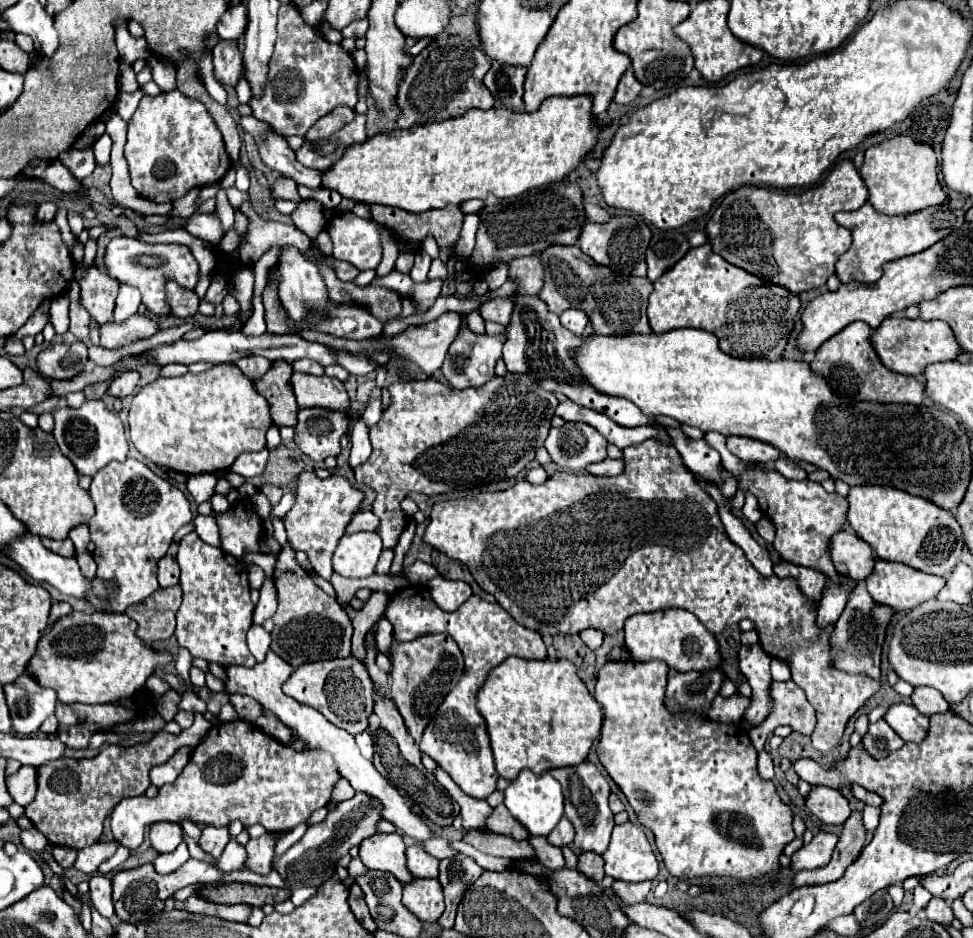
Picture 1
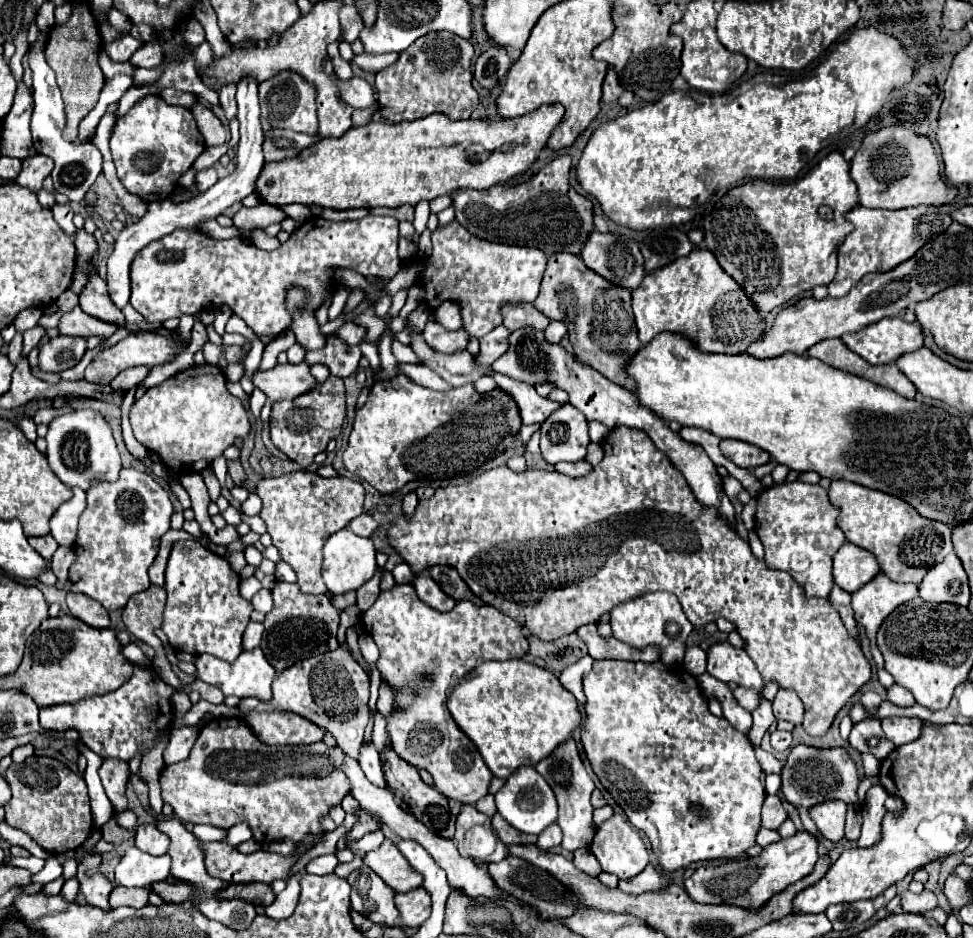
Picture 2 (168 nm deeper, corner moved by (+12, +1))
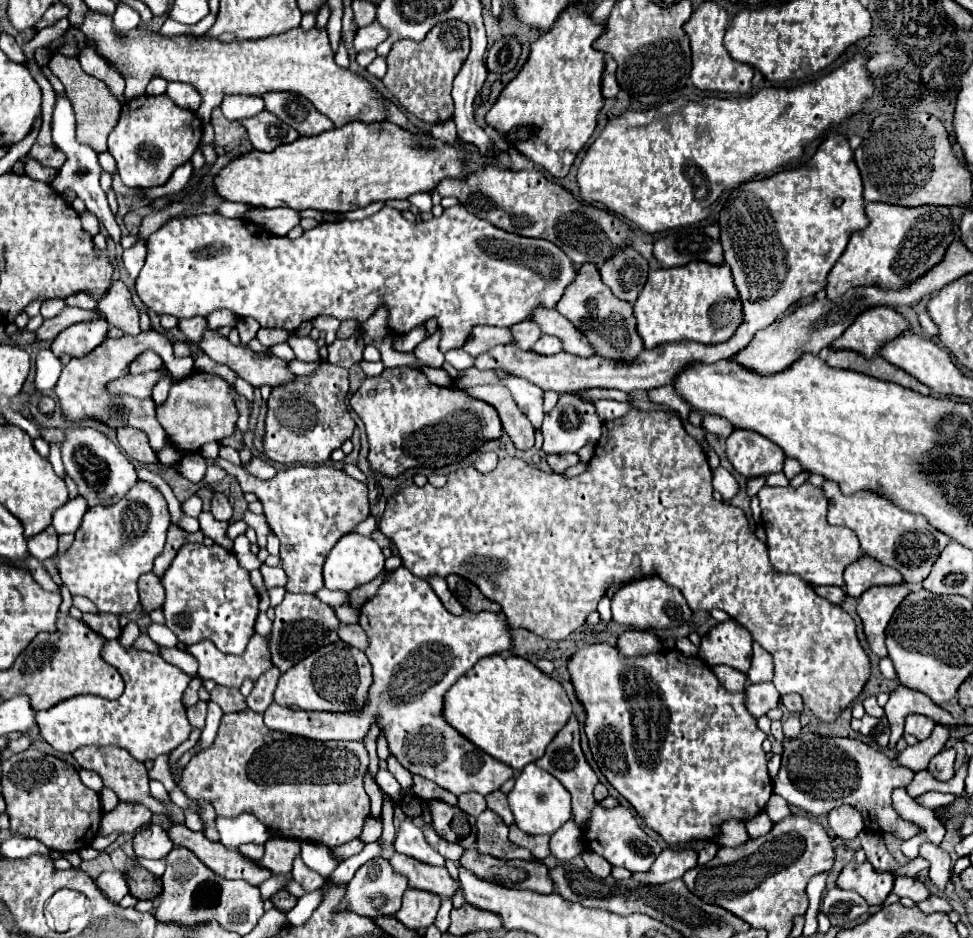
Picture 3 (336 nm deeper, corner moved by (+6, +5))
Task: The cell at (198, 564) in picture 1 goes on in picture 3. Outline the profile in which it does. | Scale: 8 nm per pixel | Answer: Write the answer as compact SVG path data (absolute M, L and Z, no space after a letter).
M184 544L166 570L162 584L166 588L166 602L162 606L166 626L182 644L190 646L212 640L226 654L244 652L258 616L258 592L230 550L222 546Z

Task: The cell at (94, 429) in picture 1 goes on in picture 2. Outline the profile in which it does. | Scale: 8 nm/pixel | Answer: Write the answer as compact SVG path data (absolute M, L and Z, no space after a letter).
M72 410L68 414L58 416L50 422L48 434L48 464L52 472L68 486L68 488L82 488L84 492L94 482L114 482L118 480L118 472L122 470L120 454L116 442L112 438L112 430L108 422L94 410Z

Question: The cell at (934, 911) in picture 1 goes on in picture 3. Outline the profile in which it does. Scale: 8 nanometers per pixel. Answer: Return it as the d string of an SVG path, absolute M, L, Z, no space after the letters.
M898 876L894 882L894 894L898 896L908 896L912 898L916 904L926 900L930 896L930 890L926 888L926 884L918 878L910 878L910 876Z

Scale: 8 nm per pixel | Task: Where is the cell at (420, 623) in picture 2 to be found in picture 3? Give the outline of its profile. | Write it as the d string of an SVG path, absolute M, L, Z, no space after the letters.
M400 566L392 570L386 582L378 588L374 598L370 598L360 608L360 626L368 634L370 646L366 648L366 656L372 664L374 682L368 692L368 708L364 712L352 714L326 714L326 712L306 712L284 708L278 704L270 704L264 712L264 724L270 730L288 732L294 736L326 742L326 740L362 740L372 720L378 716L378 724L382 726L390 752L408 768L412 774L420 774L436 782L438 786L450 790L452 794L478 792L482 796L498 790L508 778L514 776L512 768L494 760L480 748L476 748L468 738L464 738L456 728L452 728L444 718L444 696L448 688L464 676L480 658L500 654L512 648L512 636L506 624L504 612L464 612L462 616L450 614L440 598L432 592L430 584L424 578L414 576L410 570Z

